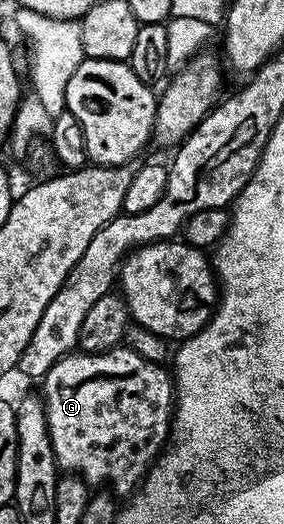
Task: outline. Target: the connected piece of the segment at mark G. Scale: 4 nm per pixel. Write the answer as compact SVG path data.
M126 346L65 355L48 369L40 383L59 468L82 476L91 488L108 485L118 497L129 496L146 478L146 472L167 446L174 413L171 372Z

